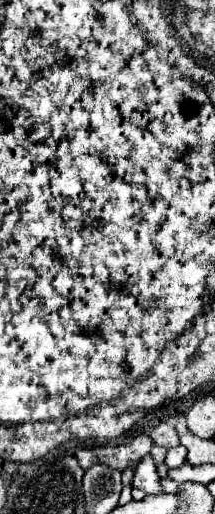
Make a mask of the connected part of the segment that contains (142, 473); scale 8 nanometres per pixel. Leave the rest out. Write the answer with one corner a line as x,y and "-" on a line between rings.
147,454
143,458
143,462
137,466
135,474
133,474
133,486
143,490
145,494
161,494
163,488
161,488
161,478
155,470
155,464
151,460
151,456

